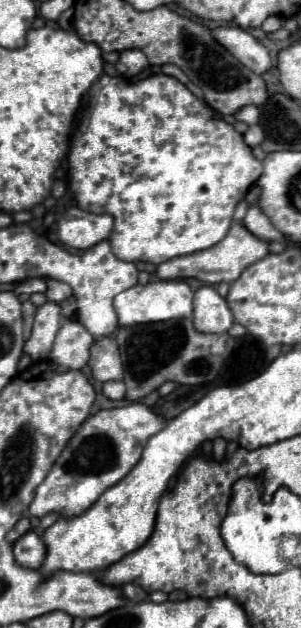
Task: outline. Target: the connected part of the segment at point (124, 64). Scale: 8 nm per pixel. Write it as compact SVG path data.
M130 49L130 51L122 51L120 53L120 59L116 63L116 69L126 75L126 77L134 77L138 75L140 71L144 71L148 67L148 59L142 51L138 49Z

